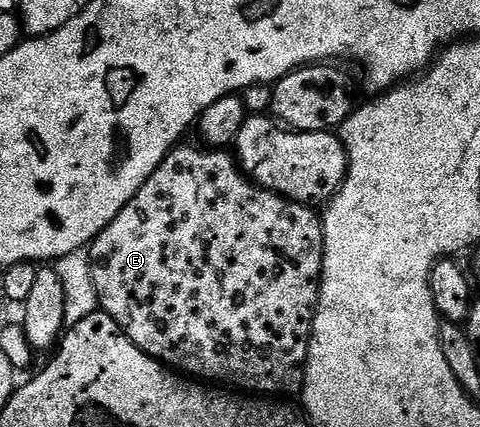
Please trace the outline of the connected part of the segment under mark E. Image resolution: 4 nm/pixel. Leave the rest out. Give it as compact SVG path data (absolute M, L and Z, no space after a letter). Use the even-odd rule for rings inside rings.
M179 145L168 153L166 160L158 166L156 173L152 173L152 177L148 177L136 197L132 197L132 201L128 201L128 205L120 209L118 216L90 244L88 250L92 281L96 285L99 308L117 321L124 334L144 354L151 355L159 363L165 363L183 376L193 377L210 385L225 385L227 388L253 393L258 397L297 396L306 380L306 358L322 284L324 233L319 212L302 203L293 203L283 195L263 191L242 172L237 158L229 150L207 149L202 145L186 146Z

